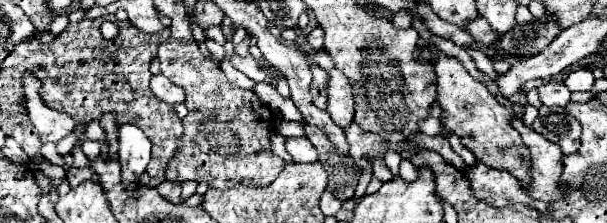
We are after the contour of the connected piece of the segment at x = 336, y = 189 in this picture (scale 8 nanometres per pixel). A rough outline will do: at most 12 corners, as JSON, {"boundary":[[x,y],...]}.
{"boundary":[[306,123],[304,135],[316,147],[328,173],[326,189],[352,199],[362,169],[338,153],[322,129]]}

